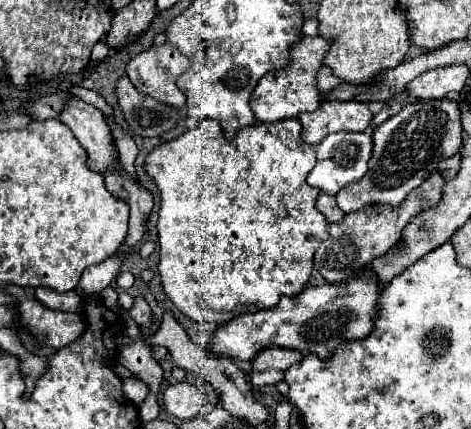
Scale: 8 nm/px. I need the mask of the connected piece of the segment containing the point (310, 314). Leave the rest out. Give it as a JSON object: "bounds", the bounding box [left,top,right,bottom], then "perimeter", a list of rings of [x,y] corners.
{"bounds":[207,274,381,360],"perimeter":[[[357,274],[339,284],[323,284],[317,288],[305,288],[299,296],[283,296],[275,308],[243,314],[223,326],[219,326],[207,350],[219,358],[251,360],[259,350],[267,346],[295,348],[303,354],[327,356],[343,338],[365,338],[373,330],[375,308],[381,290],[375,290],[375,282],[363,282]]]}

